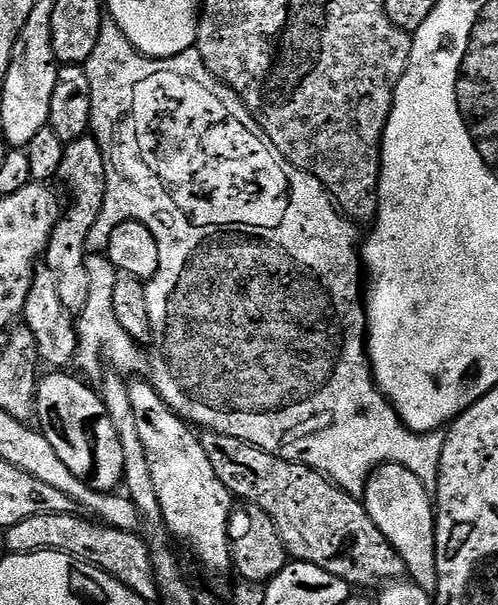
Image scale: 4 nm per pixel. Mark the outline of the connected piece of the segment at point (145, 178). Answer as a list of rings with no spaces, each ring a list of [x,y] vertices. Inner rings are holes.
[[[106,20],[102,24],[102,32],[98,32],[98,44],[94,48],[94,52],[90,55],[90,60],[83,65],[86,76],[90,76],[90,104],[92,105],[92,125],[90,127],[90,134],[91,137],[95,138],[98,146],[102,148],[102,156],[106,160],[106,180],[108,183],[106,184],[106,196],[104,197],[104,203],[102,204],[102,212],[98,216],[98,220],[94,220],[94,228],[90,228],[90,236],[86,236],[86,250],[89,253],[88,259],[86,260],[86,272],[90,272],[90,300],[86,300],[86,308],[79,311],[78,314],[78,333],[80,335],[80,344],[76,349],[75,365],[77,367],[80,366],[81,371],[79,370],[79,373],[88,380],[93,380],[92,378],[96,377],[96,379],[99,379],[102,374],[102,369],[100,370],[100,357],[102,357],[103,354],[105,354],[105,356],[108,357],[114,365],[116,365],[113,367],[115,367],[117,371],[129,372],[128,370],[132,370],[136,366],[136,357],[139,356],[141,347],[138,345],[138,343],[136,343],[136,341],[134,341],[134,339],[130,337],[129,334],[122,332],[122,324],[118,324],[118,320],[114,316],[114,280],[116,279],[118,271],[116,267],[112,265],[110,259],[104,255],[104,253],[107,251],[108,245],[110,244],[110,236],[114,236],[114,228],[118,228],[121,226],[121,224],[126,224],[127,222],[141,222],[150,228],[150,232],[154,232],[154,240],[158,240],[158,256],[160,257],[158,260],[158,272],[154,272],[154,276],[147,279],[146,282],[146,305],[150,307],[150,320],[152,321],[153,327],[160,329],[161,326],[161,328],[164,329],[164,366],[158,367],[157,370],[150,375],[150,381],[153,388],[155,388],[162,396],[162,400],[166,400],[166,404],[175,412],[175,414],[180,415],[185,422],[191,424],[193,427],[203,428],[204,430],[212,430],[215,432],[215,434],[238,436],[238,440],[246,440],[250,444],[254,444],[258,448],[262,448],[274,456],[285,458],[291,462],[300,462],[303,464],[303,466],[311,466],[312,469],[318,470],[322,474],[327,474],[328,477],[340,487],[340,489],[345,490],[345,492],[347,492],[350,496],[354,496],[358,499],[363,499],[364,485],[368,483],[368,477],[372,475],[372,472],[377,470],[379,466],[388,465],[389,462],[396,462],[399,464],[399,466],[405,466],[410,472],[414,472],[414,476],[418,476],[420,483],[423,484],[423,486],[426,487],[429,492],[435,491],[436,485],[438,484],[438,472],[440,471],[440,461],[442,460],[442,448],[444,447],[445,431],[432,430],[428,434],[416,434],[415,431],[409,430],[408,427],[404,425],[404,421],[400,419],[400,416],[396,411],[396,407],[389,402],[387,395],[384,394],[384,391],[381,390],[374,381],[374,377],[372,375],[372,363],[369,361],[368,355],[368,311],[366,309],[366,290],[362,285],[362,250],[358,245],[358,238],[356,242],[357,227],[353,225],[353,223],[349,221],[349,219],[345,217],[343,213],[341,213],[336,203],[333,202],[332,198],[328,195],[328,191],[325,190],[324,185],[312,174],[305,174],[304,171],[299,170],[299,168],[297,168],[294,164],[290,164],[290,160],[286,160],[286,156],[282,156],[282,152],[278,152],[278,148],[274,148],[274,144],[271,142],[268,152],[262,148],[262,150],[258,150],[258,152],[256,152],[256,158],[254,158],[254,160],[252,160],[252,158],[248,158],[248,160],[246,160],[246,164],[244,164],[244,166],[246,166],[246,170],[244,170],[244,172],[242,172],[242,170],[234,170],[234,172],[230,172],[230,174],[222,174],[222,184],[224,184],[222,188],[224,188],[224,190],[228,190],[228,192],[216,192],[216,194],[210,194],[210,196],[206,194],[206,210],[196,210],[196,220],[191,220],[191,222],[189,222],[186,217],[188,210],[184,211],[183,213],[182,210],[184,206],[178,208],[180,202],[174,204],[176,194],[184,194],[184,178],[172,178],[172,162],[184,162],[184,160],[182,160],[182,158],[180,158],[180,156],[174,152],[174,158],[168,158],[168,166],[166,166],[166,168],[155,169],[151,163],[147,162],[146,160],[141,160],[140,154],[136,154],[136,135],[138,135],[141,130],[139,130],[139,128],[136,126],[136,118],[128,118],[128,90],[135,90],[136,88],[140,87],[146,82],[147,78],[164,78],[165,88],[167,86],[171,86],[172,82],[180,82],[182,83],[183,87],[188,89],[198,88],[199,86],[209,86],[209,84],[214,80],[212,73],[206,68],[206,64],[200,58],[199,52],[194,48],[187,50],[186,52],[182,52],[178,56],[174,56],[174,59],[176,59],[176,62],[170,62],[167,58],[144,57],[139,50],[134,48],[134,44],[130,44],[130,40],[126,36],[126,32],[122,32],[122,28],[118,28],[118,24],[116,22]]]

